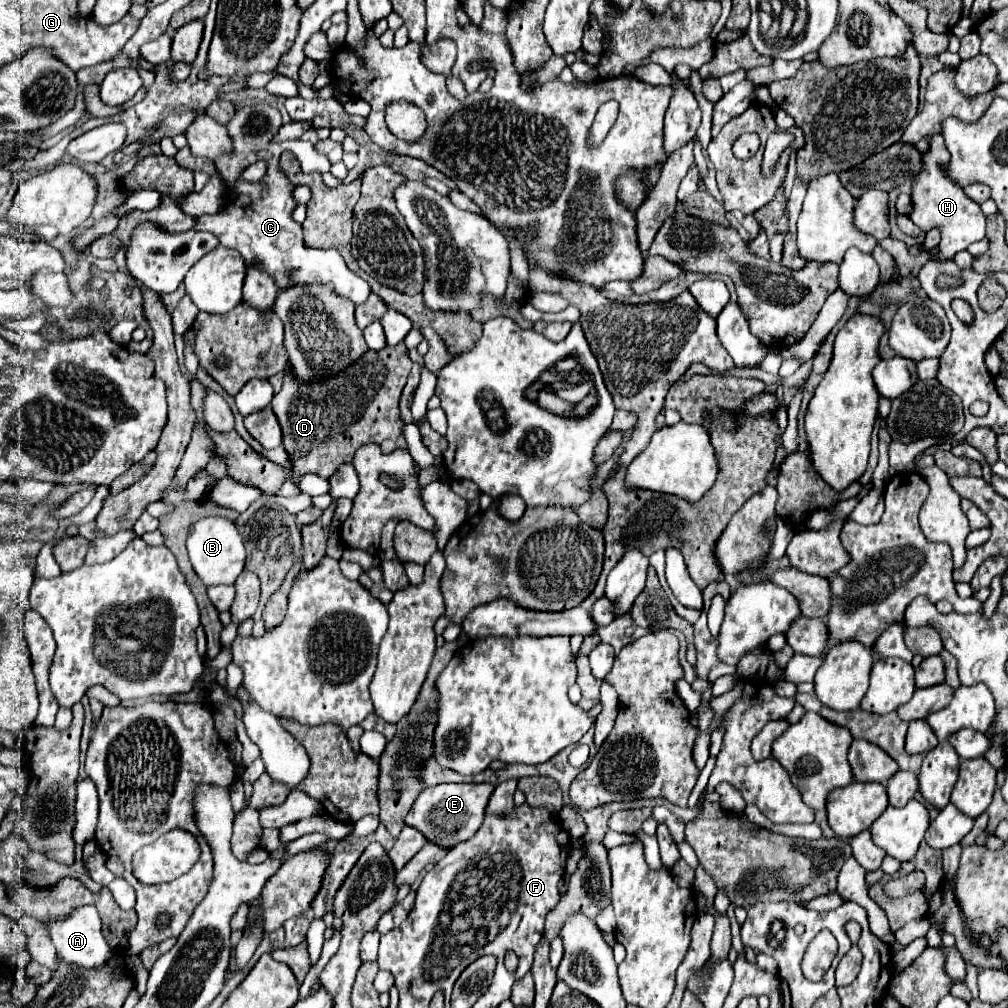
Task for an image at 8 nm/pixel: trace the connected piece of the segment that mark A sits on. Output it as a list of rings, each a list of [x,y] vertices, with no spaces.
[[[82,906],[74,910],[68,920],[48,922],[48,928],[50,928],[50,938],[56,946],[58,956],[68,964],[78,964],[82,968],[98,968],[98,964],[104,964],[112,958],[112,948],[102,934],[100,916],[94,906]]]

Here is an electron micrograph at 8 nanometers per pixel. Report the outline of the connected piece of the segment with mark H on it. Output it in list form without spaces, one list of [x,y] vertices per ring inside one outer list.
[[[932,132],[928,150],[922,152],[922,164],[924,168],[914,176],[912,182],[912,210],[908,218],[924,232],[930,232],[932,228],[940,228],[940,246],[938,256],[932,256],[932,260],[950,260],[958,252],[966,250],[972,242],[978,242],[984,238],[986,230],[986,216],[982,214],[980,206],[970,200],[964,190],[948,180],[948,176],[940,170],[940,164],[950,160],[950,152],[946,152],[946,146],[942,144],[940,132]]]

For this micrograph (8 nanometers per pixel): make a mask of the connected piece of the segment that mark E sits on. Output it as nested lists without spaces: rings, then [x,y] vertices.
[[[440,784],[426,788],[418,794],[412,810],[406,816],[406,824],[422,832],[428,842],[450,850],[456,844],[470,840],[478,832],[492,792],[494,784]]]

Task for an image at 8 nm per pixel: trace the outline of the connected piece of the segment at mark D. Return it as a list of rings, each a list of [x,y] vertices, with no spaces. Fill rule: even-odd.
[[[398,344],[394,348],[386,346],[380,352],[366,350],[358,360],[354,360],[344,370],[336,372],[334,376],[328,376],[324,380],[314,382],[302,382],[294,376],[292,368],[286,366],[284,372],[284,384],[278,394],[272,398],[272,410],[280,422],[282,428],[282,446],[288,452],[288,458],[292,462],[290,470],[290,482],[298,486],[300,478],[304,474],[318,474],[322,478],[330,478],[340,464],[352,462],[354,452],[364,444],[378,444],[384,454],[390,454],[398,448],[406,448],[404,440],[404,422],[400,418],[400,394],[406,384],[406,378],[410,374],[412,360],[408,358],[408,350],[404,344]]]

